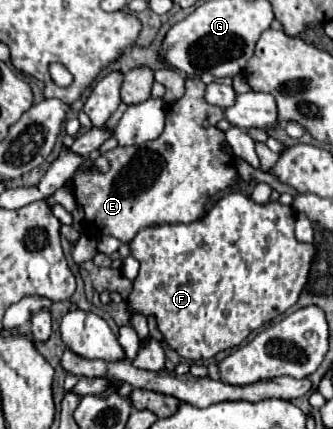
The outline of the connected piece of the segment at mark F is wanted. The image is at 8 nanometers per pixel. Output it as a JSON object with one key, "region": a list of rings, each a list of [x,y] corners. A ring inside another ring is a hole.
{"region":[[[227,193],[225,197],[221,197],[215,203],[215,207],[205,217],[201,217],[201,219],[197,219],[193,223],[175,223],[175,225],[147,227],[147,229],[143,229],[143,231],[139,231],[135,235],[135,239],[129,243],[129,247],[131,247],[131,255],[133,257],[135,257],[135,249],[137,249],[137,261],[141,265],[139,273],[137,273],[135,281],[133,281],[133,291],[129,295],[131,311],[139,311],[143,315],[155,315],[157,317],[157,327],[161,329],[167,345],[171,349],[175,349],[187,361],[203,361],[203,359],[213,357],[219,351],[227,351],[227,349],[233,349],[233,347],[241,345],[249,337],[249,333],[261,329],[263,325],[271,323],[275,317],[283,315],[289,307],[293,307],[297,303],[301,291],[307,285],[311,265],[313,265],[313,261],[317,257],[317,249],[315,249],[313,243],[301,243],[295,237],[295,209],[293,207],[281,205],[277,201],[273,201],[269,205],[257,205],[251,199],[243,197],[241,193]]]}

